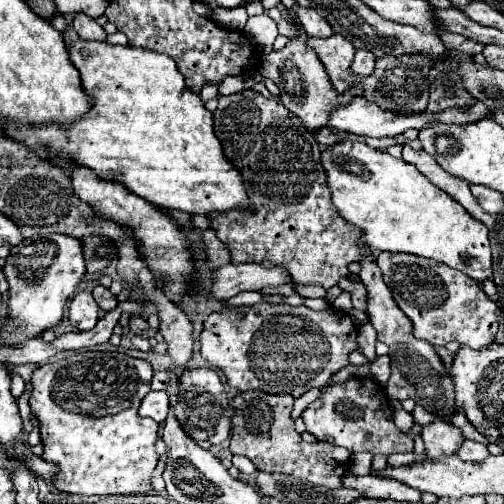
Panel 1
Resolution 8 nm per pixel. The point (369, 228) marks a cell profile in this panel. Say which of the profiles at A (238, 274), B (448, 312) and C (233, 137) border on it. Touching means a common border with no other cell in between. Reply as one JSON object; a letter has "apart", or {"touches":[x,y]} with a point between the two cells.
{"A":"apart","B":{"touches":[432,259]},"C":{"touches":[335,206]}}

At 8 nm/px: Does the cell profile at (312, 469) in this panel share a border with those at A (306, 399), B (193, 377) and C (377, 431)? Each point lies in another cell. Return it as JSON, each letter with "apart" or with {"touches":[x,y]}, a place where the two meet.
{"A":{"touches":[291,410]},"B":{"touches":[230,421]},"C":{"touches":[336,445]}}

